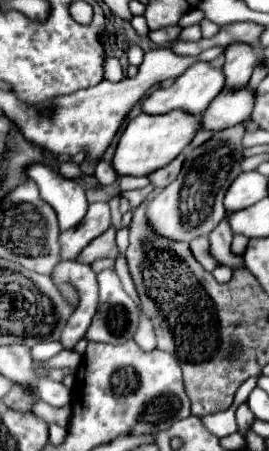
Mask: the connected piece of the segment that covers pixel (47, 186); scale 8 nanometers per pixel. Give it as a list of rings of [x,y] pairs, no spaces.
[[[32,164],[26,172],[38,184],[40,198],[54,208],[60,230],[74,228],[74,220],[86,216],[88,202],[84,188],[78,182],[52,172],[44,164]]]

